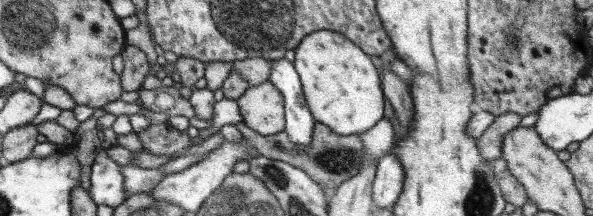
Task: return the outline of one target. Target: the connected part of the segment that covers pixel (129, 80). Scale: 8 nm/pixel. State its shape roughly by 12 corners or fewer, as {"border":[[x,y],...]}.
{"border":[[126,44],[123,91],[139,91],[149,75],[147,56]]}

